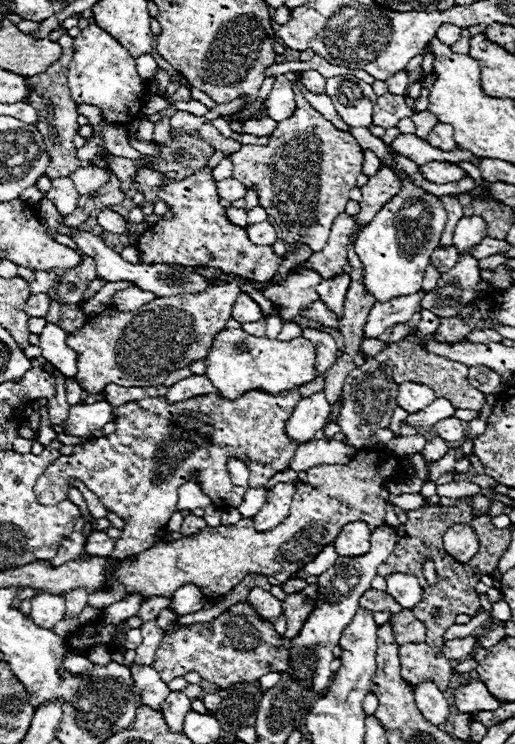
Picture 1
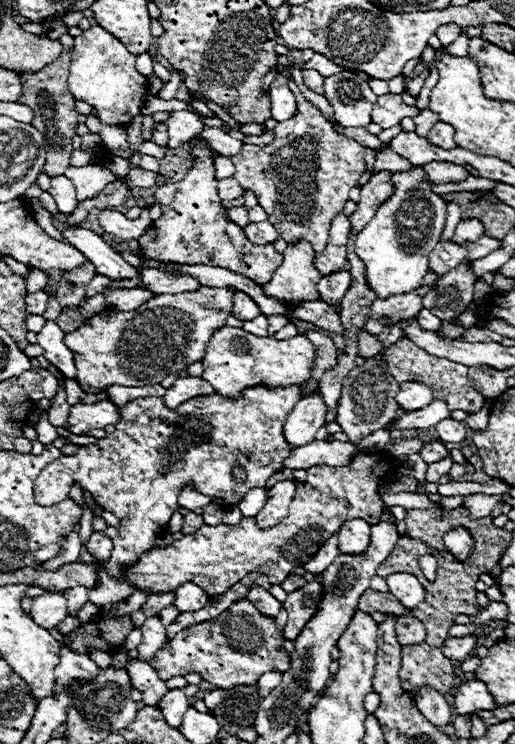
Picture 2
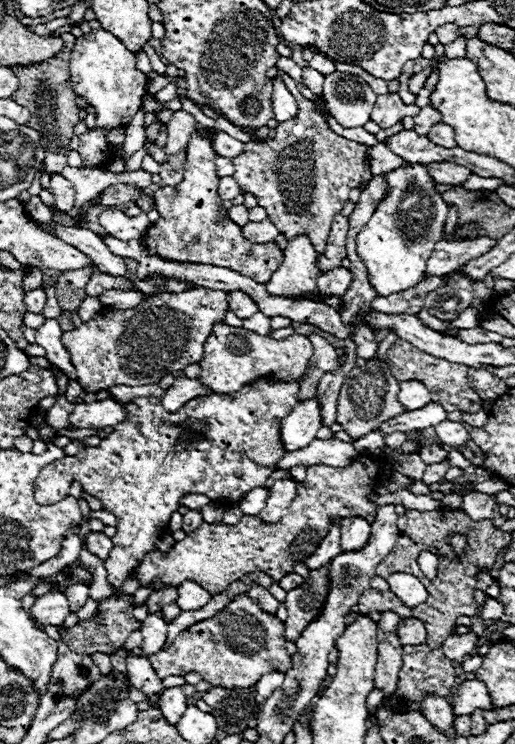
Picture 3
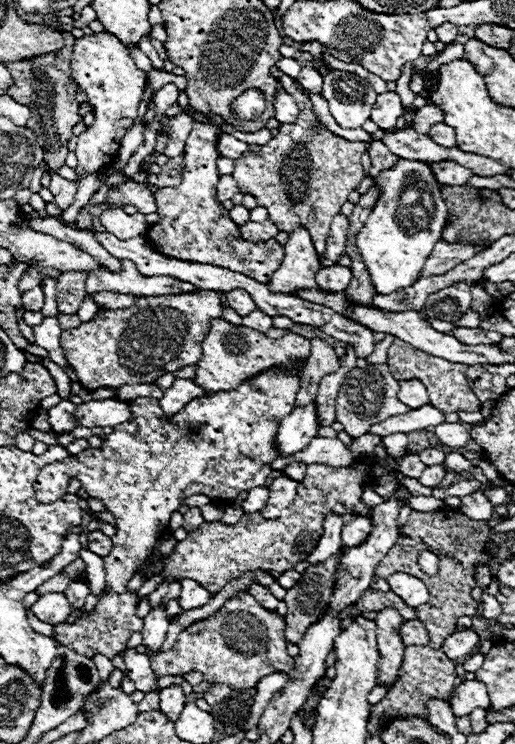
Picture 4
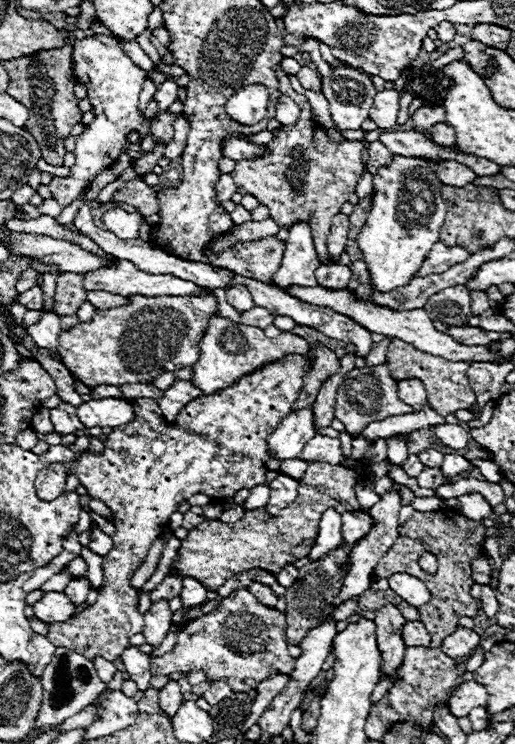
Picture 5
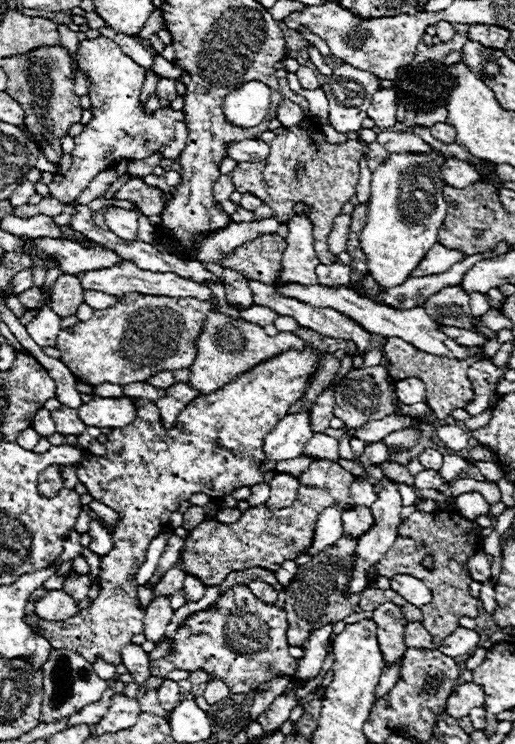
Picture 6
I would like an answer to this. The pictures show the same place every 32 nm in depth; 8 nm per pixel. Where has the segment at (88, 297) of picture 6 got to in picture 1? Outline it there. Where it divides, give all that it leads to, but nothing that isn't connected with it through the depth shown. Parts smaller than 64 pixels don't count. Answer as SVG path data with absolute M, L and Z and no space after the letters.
M124 288L124 290L118 290L114 296L112 296L112 304L118 308L118 310L138 310L140 306L152 302L156 296L154 294L146 294L144 290L138 290L138 288Z

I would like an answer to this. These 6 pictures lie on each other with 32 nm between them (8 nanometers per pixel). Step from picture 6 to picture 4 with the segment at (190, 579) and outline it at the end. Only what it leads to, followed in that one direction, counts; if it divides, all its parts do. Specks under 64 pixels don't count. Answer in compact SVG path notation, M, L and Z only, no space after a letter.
M186 578L182 580L182 590L180 590L180 598L178 604L182 606L182 610L190 610L190 608L200 608L210 600L210 592L206 588L202 588L198 582Z

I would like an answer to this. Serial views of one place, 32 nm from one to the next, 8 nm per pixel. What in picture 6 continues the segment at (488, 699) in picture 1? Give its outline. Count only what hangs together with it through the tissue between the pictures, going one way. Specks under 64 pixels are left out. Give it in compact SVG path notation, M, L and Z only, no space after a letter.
M464 682L454 688L454 694L446 702L446 712L454 718L464 718L476 706L486 704L486 694L476 682Z

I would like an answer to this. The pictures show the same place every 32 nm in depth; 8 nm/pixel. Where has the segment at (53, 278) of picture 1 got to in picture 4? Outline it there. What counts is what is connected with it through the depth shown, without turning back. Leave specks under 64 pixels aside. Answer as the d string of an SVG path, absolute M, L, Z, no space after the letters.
M30 268L24 276L22 276L22 282L20 282L20 290L26 292L34 286L40 286L42 284L42 274L36 270L36 268Z

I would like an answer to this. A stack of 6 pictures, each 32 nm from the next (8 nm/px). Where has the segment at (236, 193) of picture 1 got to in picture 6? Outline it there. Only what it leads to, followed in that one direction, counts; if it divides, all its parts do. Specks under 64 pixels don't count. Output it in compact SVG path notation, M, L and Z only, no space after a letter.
M222 174L222 176L218 178L218 182L214 184L214 198L216 198L218 202L224 202L224 200L230 198L230 194L232 194L234 190L236 190L236 188L234 188L234 184L230 182L230 176Z

